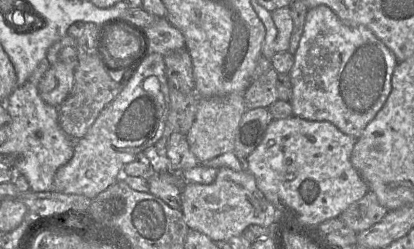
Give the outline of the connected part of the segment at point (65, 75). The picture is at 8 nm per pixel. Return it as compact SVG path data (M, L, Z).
M64 63L51 65L38 84L42 100L51 106L60 107L71 93L74 71Z

